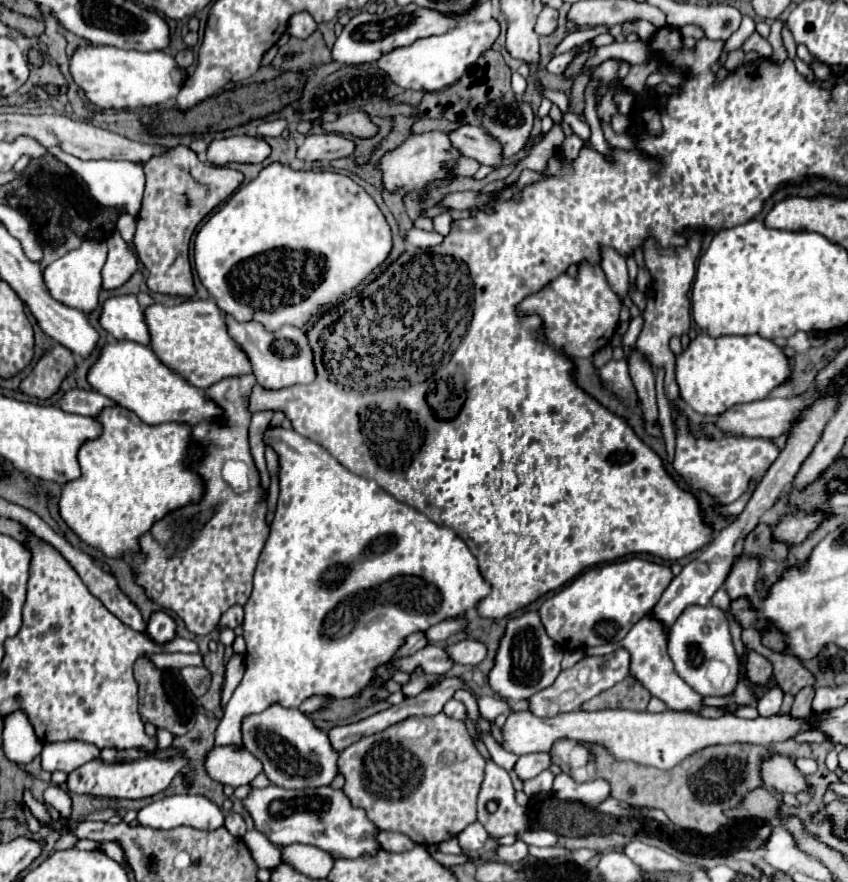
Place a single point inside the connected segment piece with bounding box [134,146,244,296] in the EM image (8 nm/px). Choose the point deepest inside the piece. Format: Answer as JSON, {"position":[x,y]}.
{"position":[181,191]}

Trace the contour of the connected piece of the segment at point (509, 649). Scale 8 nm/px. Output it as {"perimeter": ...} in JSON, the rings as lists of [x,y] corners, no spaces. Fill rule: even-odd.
{"perimeter":[[[524,612],[506,622],[506,630],[500,638],[500,646],[494,658],[494,666],[488,672],[488,684],[500,698],[524,700],[554,682],[554,678],[562,670],[560,662],[562,648],[546,634],[538,612]]]}

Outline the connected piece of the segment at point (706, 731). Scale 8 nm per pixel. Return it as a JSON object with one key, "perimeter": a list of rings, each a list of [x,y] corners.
{"perimeter":[[[600,710],[600,712],[566,712],[556,714],[552,718],[538,718],[532,712],[514,712],[508,714],[508,720],[502,728],[502,748],[516,756],[524,756],[530,752],[548,752],[556,740],[568,738],[576,742],[598,742],[606,746],[618,760],[634,760],[640,764],[650,764],[662,770],[674,768],[690,756],[692,752],[712,746],[712,744],[732,744],[732,742],[750,742],[770,746],[774,742],[784,742],[792,738],[800,730],[808,730],[812,726],[802,720],[786,716],[770,716],[744,720],[736,716],[722,716],[716,720],[702,718],[690,712],[632,712],[632,710]]]}

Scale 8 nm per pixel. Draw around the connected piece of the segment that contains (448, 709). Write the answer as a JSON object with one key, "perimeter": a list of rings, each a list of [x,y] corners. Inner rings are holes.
{"perimeter":[[[448,700],[446,704],[444,704],[444,710],[442,710],[446,716],[450,716],[450,718],[456,718],[456,720],[464,720],[464,716],[466,716],[466,706],[462,704],[462,702],[458,702],[458,700]]]}

